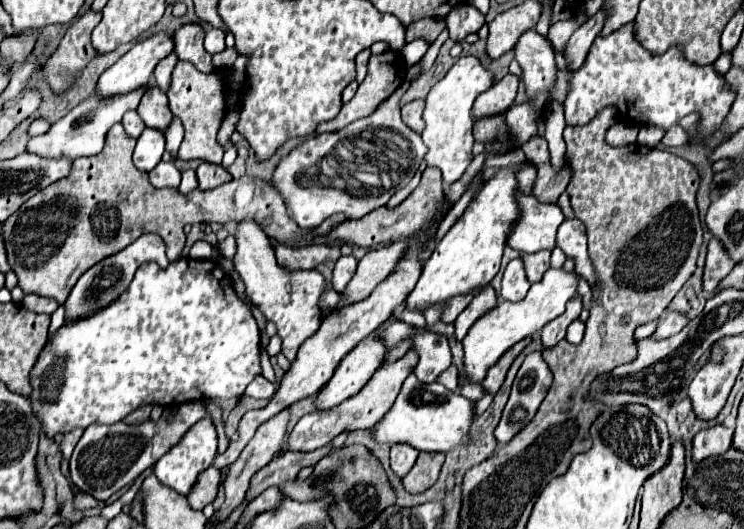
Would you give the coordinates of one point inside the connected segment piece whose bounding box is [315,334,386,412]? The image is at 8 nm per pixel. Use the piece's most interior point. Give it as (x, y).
(357, 367)

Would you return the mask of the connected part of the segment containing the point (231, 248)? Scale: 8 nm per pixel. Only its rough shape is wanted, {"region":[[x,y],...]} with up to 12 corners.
{"region":[[228,236],[218,244],[224,258],[236,256],[236,238]]}

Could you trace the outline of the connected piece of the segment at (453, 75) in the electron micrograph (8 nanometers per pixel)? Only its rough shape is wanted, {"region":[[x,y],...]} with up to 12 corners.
{"region":[[462,56],[426,98],[424,160],[444,188],[474,160],[472,104],[492,86]]}

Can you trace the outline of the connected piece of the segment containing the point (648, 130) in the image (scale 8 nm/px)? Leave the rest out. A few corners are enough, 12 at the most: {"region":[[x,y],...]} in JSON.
{"region":[[640,128],[636,142],[652,148],[661,142],[665,130]]}

